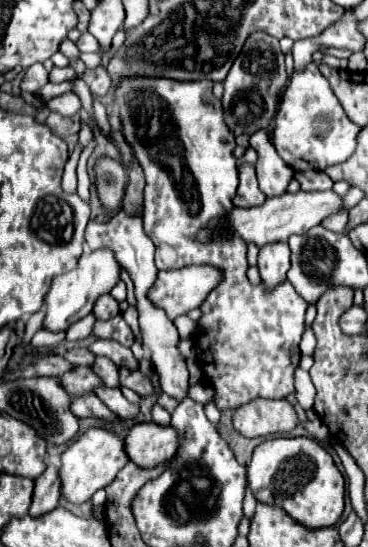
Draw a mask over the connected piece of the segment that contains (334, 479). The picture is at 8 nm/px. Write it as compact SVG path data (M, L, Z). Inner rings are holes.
M273 438L259 444L253 452L253 460L247 466L247 484L255 496L265 506L277 506L287 512L295 522L303 524L305 528L327 528L335 526L341 512L343 512L343 476L337 470L331 454L321 448L313 438Z

